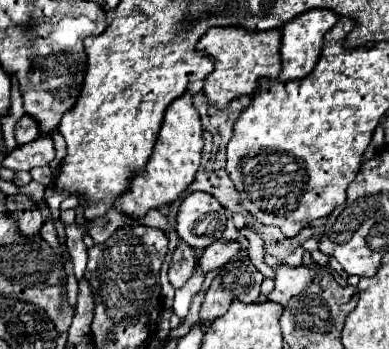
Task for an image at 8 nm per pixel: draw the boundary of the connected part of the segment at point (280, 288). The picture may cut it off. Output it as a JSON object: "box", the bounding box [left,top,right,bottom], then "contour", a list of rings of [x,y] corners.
{"box":[268,264,314,306],"contour":[[[280,264],[274,266],[274,290],[268,294],[268,300],[278,302],[282,306],[286,306],[288,298],[292,298],[294,294],[300,294],[314,278],[314,272],[308,266],[288,266],[288,264]]]}

